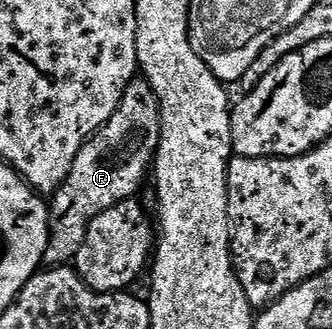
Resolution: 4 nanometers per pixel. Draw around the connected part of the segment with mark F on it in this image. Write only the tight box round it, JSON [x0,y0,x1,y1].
[43,76,161,268]

